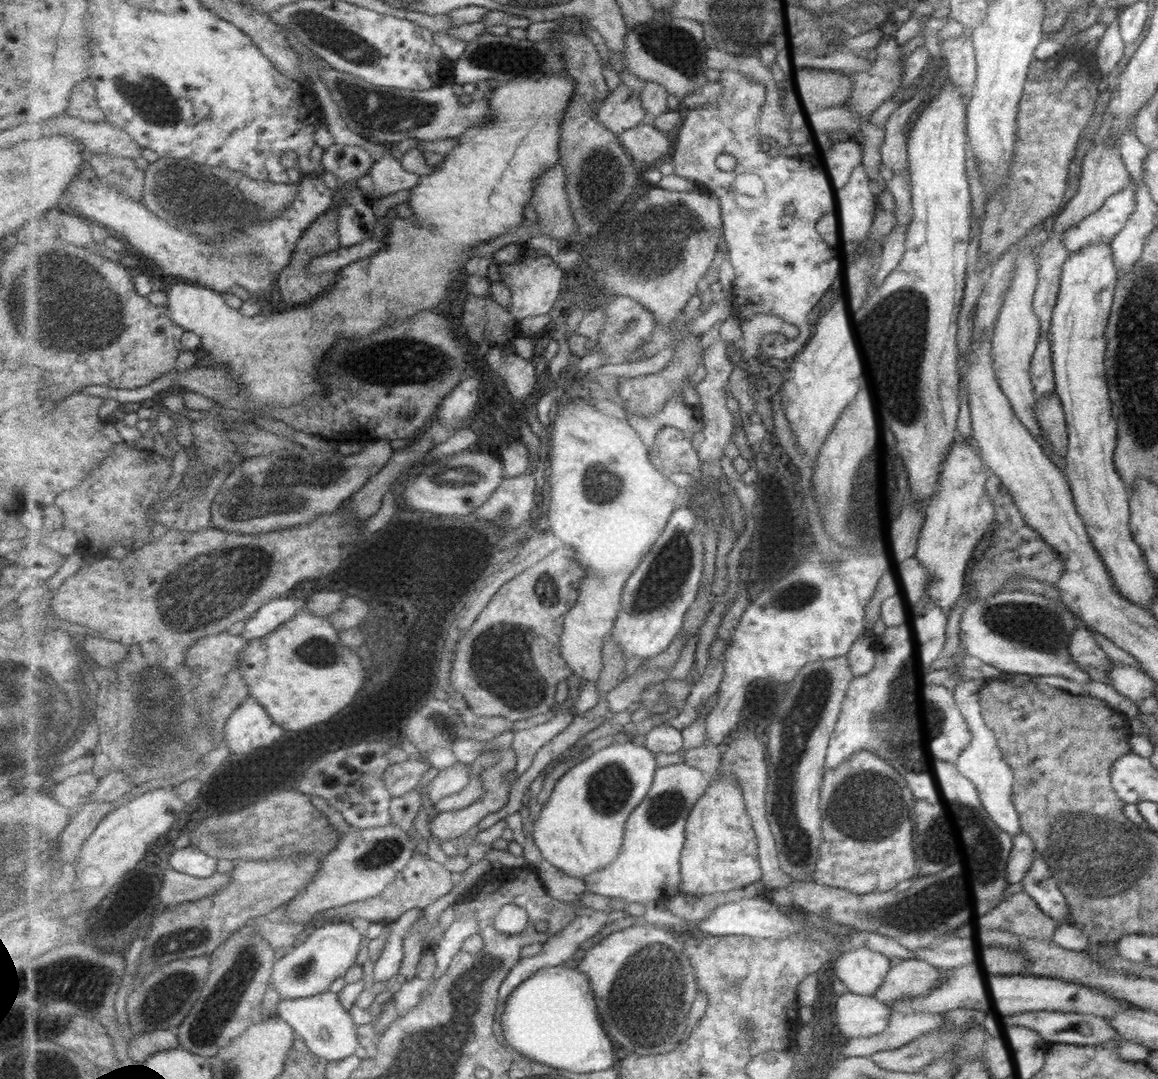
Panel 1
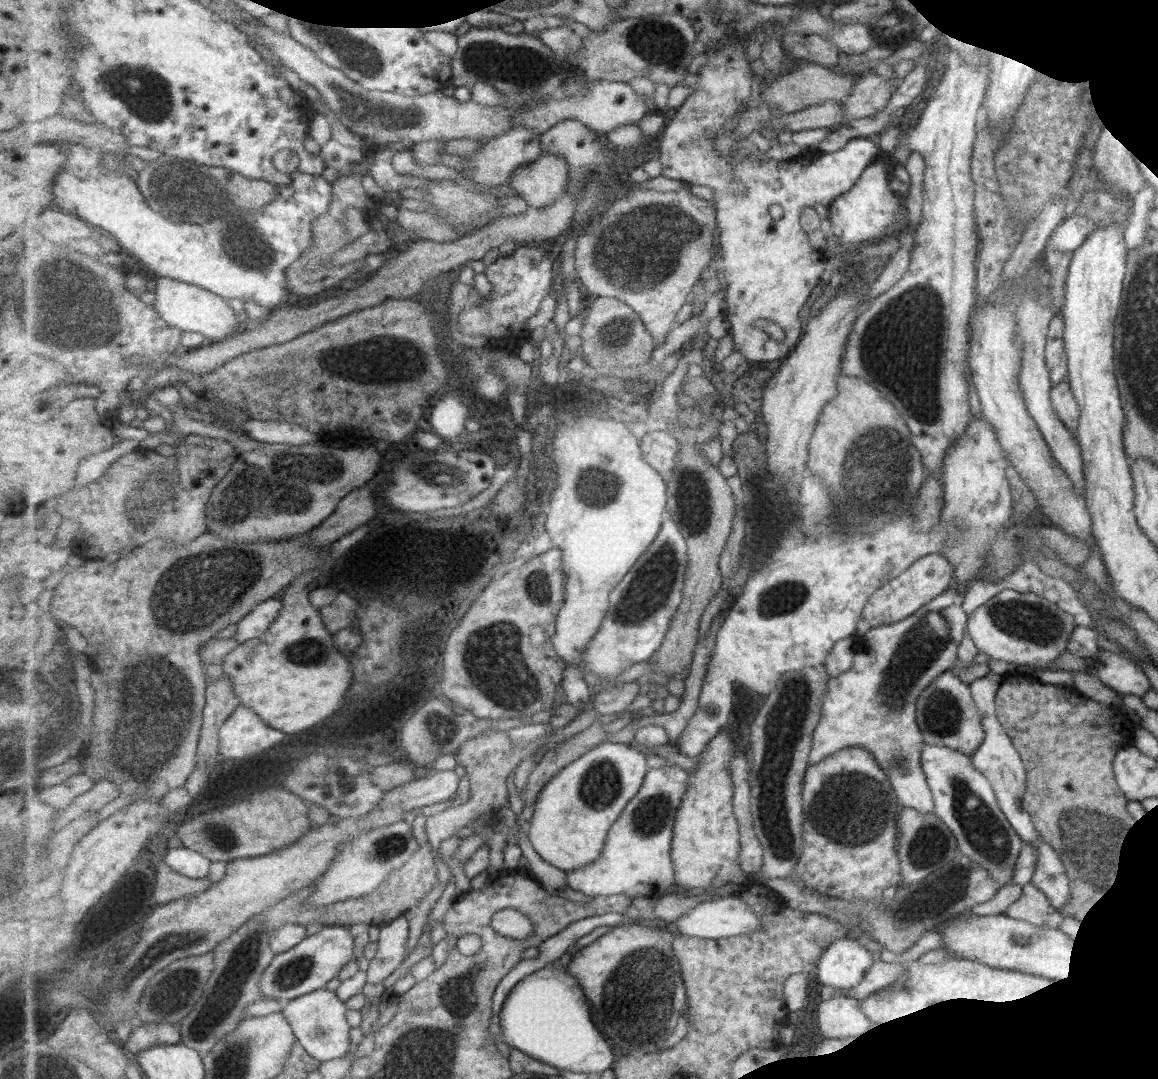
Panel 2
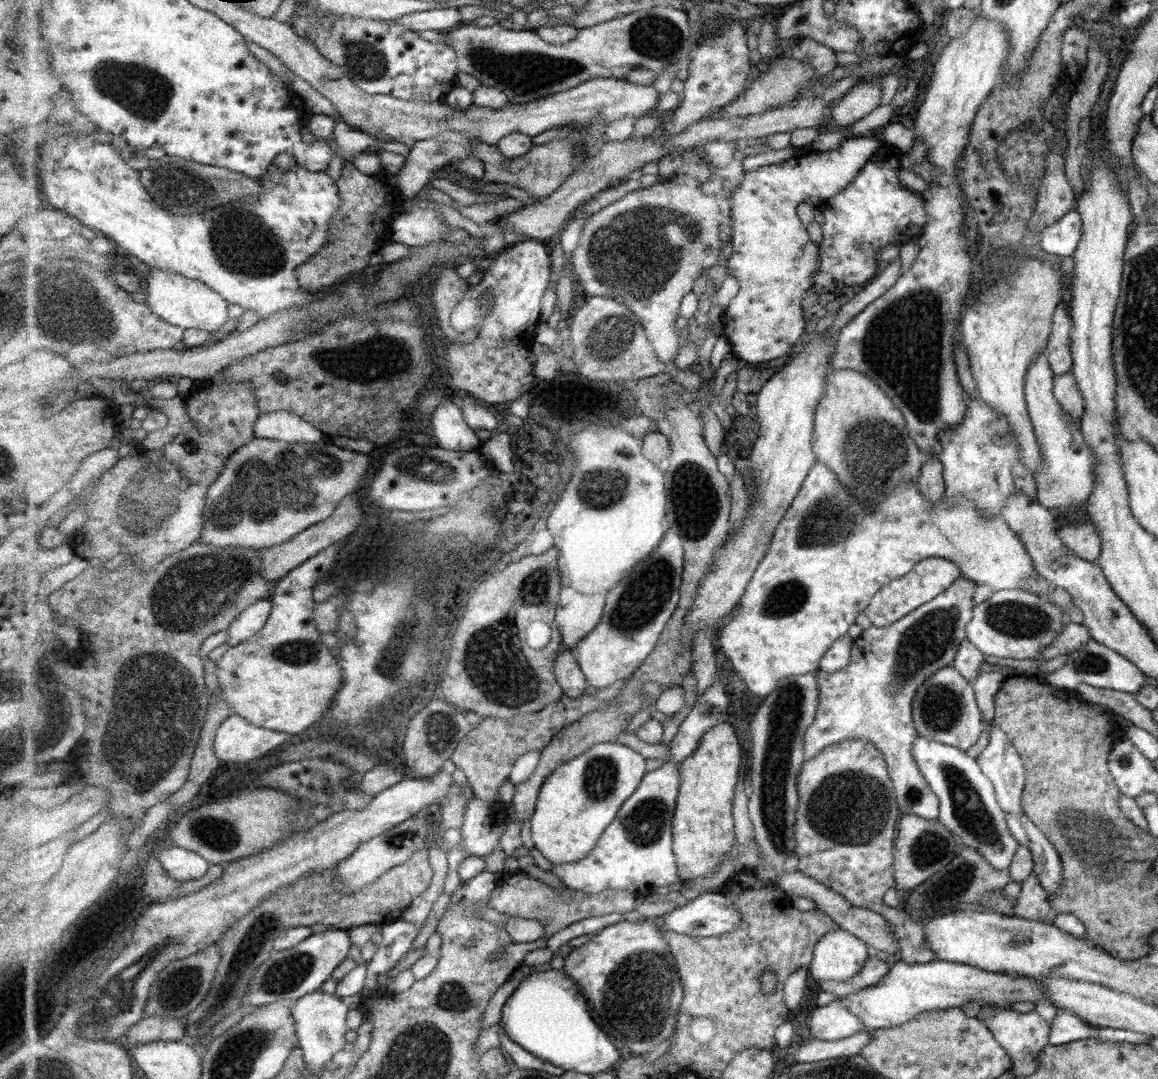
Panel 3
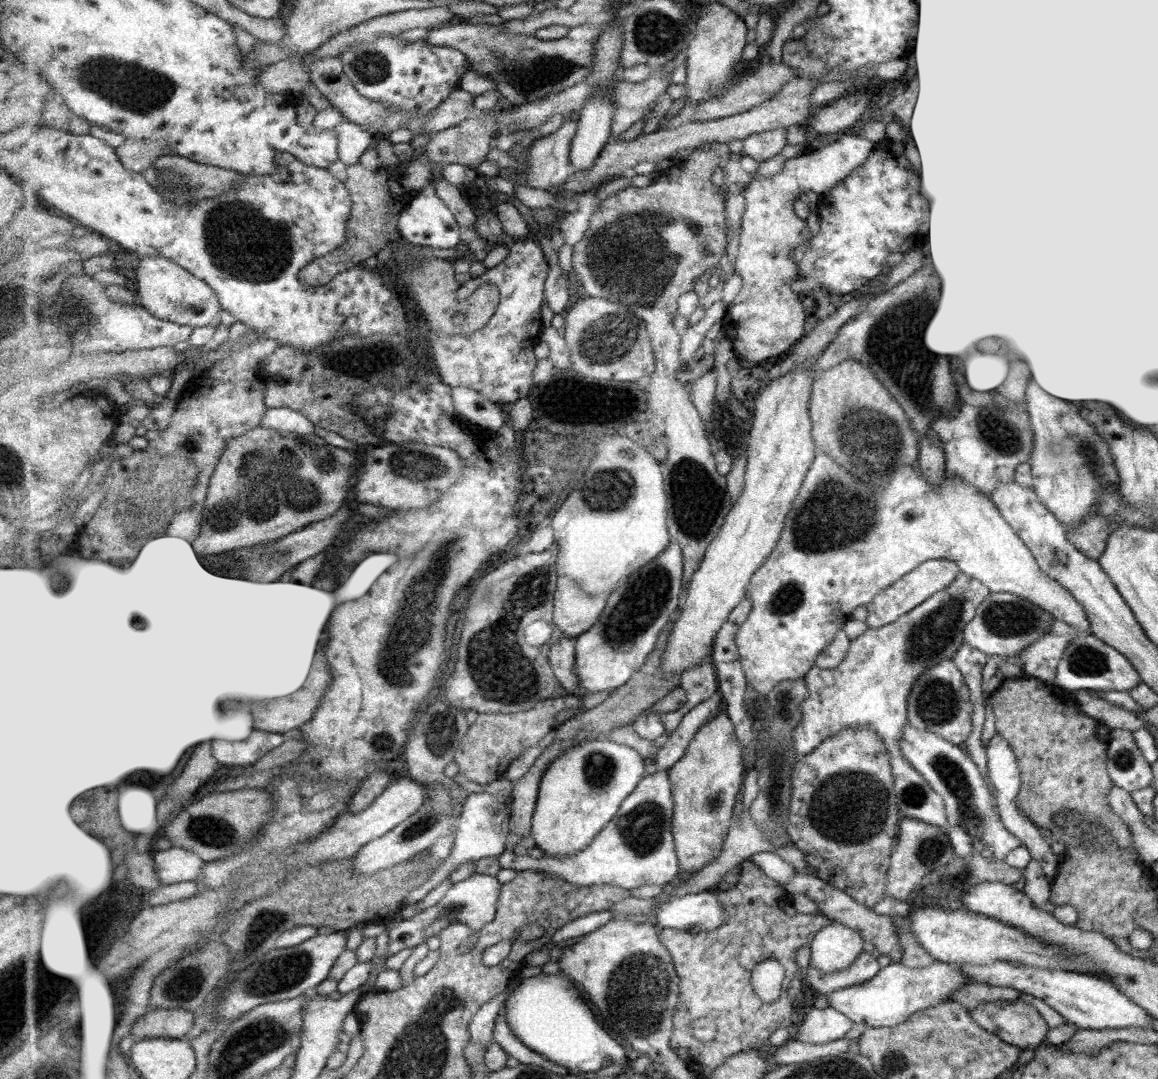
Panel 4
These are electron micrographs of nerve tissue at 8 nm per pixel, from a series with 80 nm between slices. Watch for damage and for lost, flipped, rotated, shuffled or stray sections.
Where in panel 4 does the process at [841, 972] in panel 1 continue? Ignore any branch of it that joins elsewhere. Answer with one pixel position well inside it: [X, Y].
[837, 948]

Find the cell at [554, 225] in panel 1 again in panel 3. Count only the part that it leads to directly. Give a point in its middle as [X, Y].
[542, 174]

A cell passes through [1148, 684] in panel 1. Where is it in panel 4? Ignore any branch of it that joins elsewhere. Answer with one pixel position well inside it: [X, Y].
[1087, 665]

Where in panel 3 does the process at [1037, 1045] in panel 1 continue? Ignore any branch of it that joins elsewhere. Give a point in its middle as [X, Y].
[1024, 1035]

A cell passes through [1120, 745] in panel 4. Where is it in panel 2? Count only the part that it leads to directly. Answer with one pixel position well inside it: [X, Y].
[1137, 776]

